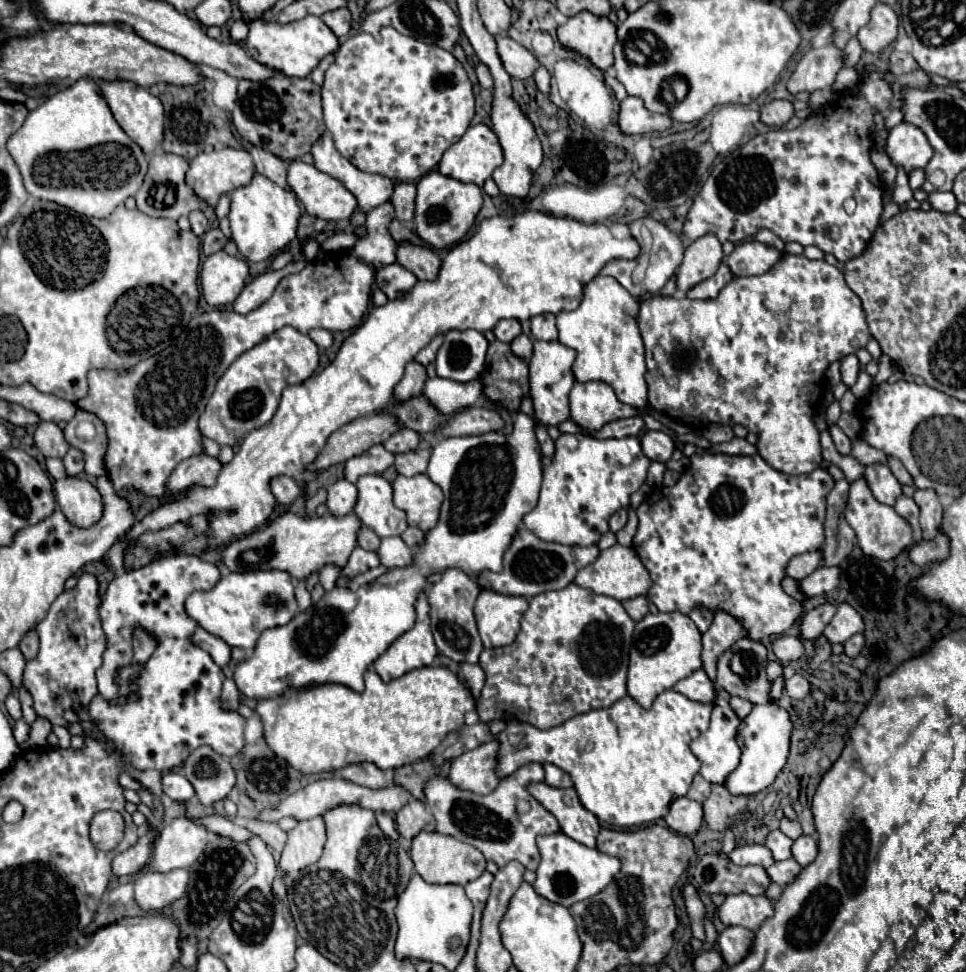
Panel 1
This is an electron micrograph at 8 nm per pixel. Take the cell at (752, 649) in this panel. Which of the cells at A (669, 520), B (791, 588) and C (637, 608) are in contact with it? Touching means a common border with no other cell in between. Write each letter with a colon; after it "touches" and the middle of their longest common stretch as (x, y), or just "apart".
A: touches (753, 639)
B: apart
C: apart

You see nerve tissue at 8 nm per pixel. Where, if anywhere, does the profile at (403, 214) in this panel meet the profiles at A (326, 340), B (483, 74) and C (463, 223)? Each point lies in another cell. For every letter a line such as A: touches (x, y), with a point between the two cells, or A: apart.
A: apart
B: apart
C: touches (414, 203)

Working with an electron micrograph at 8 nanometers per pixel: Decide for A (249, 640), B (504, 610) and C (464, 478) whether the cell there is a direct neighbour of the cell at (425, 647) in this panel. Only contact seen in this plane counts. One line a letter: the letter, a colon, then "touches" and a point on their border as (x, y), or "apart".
A: apart
B: apart
C: touches (405, 631)

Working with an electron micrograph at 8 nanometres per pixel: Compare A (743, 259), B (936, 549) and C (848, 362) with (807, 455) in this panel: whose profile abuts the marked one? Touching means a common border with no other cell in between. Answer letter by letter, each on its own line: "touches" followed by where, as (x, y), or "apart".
A: touches (761, 273)
B: apart
C: touches (847, 355)

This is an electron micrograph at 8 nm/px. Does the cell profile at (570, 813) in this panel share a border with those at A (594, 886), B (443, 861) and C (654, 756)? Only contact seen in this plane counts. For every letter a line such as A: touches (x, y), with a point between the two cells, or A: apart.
A: touches (576, 840)
B: apart
C: touches (581, 803)

